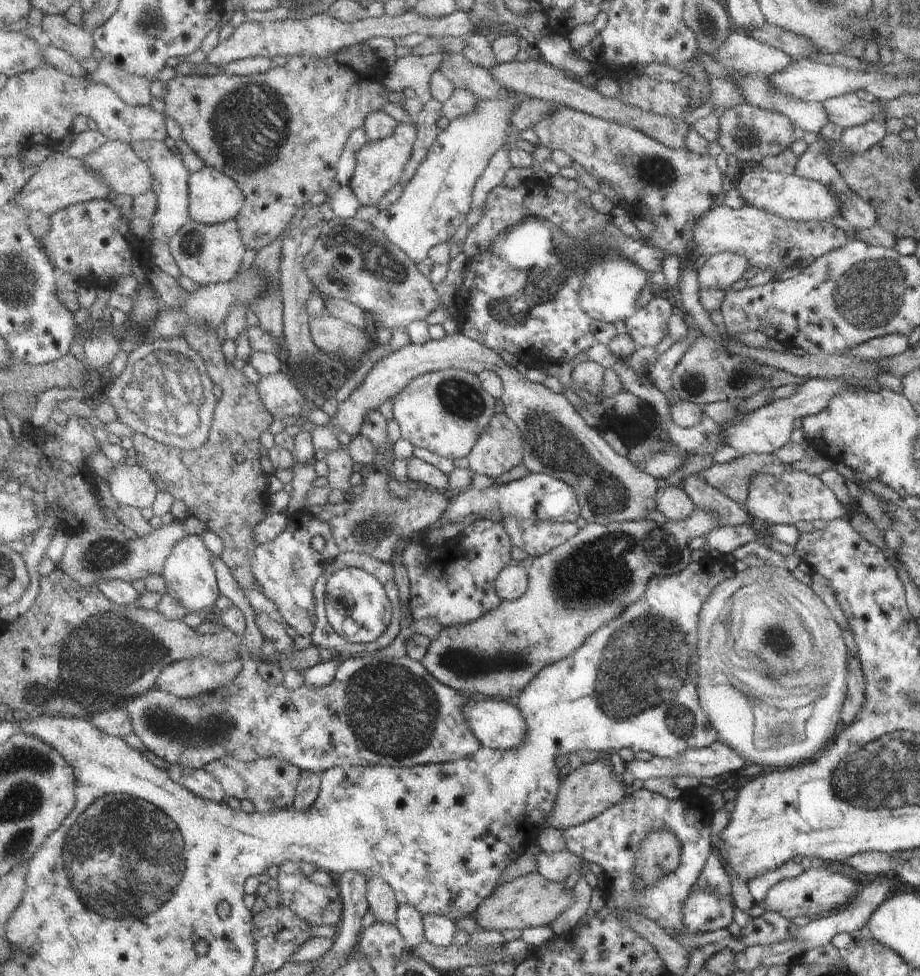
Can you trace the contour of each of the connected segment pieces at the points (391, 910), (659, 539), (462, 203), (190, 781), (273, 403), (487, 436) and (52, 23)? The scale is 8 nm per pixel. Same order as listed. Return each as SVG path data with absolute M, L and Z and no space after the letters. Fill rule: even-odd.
M373 876L371 880L368 880L368 890L367 902L369 902L371 914L375 916L377 922L395 926L398 923L399 906L391 885L385 882L385 878Z
M693 508L687 520L662 524L646 518L605 525L587 523L577 536L564 542L563 546L534 557L528 568L527 592L519 600L502 602L497 610L489 610L475 622L443 627L439 636L430 642L422 660L423 666L439 682L468 695L517 700L546 666L569 658L585 645L591 634L615 620L629 604L641 600L651 581L683 572L691 564L691 541L705 536L714 528L719 528L717 516L699 508Z
M505 96L499 100L483 100L477 104L479 108L475 108L471 114L461 116L457 120L450 122L448 127L440 131L429 156L425 162L419 166L417 174L404 186L402 195L386 209L377 214L377 217L371 221L371 224L381 230L392 244L399 246L415 264L423 262L429 256L431 248L437 244L448 243L455 232L459 230L459 226L467 220L469 212L471 212L471 202L473 202L473 190L477 187L479 178L482 178L487 165L494 154L505 146L505 142L511 136L511 116L513 112L520 106L525 96Z
M169 763L166 771L175 782L191 790L201 798L221 803L227 799L227 793L223 790L223 786L203 769Z
M287 371L262 376L257 385L263 404L276 419L303 414L307 400Z
M504 411L495 413L489 428L482 434L482 437L478 440L478 444L468 456L470 469L477 474L489 476L489 478L503 476L503 474L511 472L519 464L524 464L523 445L521 432L515 426L515 422Z
M65 14L47 15L42 19L43 38L69 52L75 60L87 60L94 56L96 44L91 32L71 24Z

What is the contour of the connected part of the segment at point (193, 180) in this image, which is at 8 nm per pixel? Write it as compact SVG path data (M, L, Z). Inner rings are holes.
M206 166L190 176L190 218L203 224L223 224L235 219L245 196L234 179Z

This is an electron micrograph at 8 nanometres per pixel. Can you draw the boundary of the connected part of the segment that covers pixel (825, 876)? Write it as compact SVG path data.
M820 866L817 869L809 868L793 878L784 878L767 890L760 905L765 912L776 912L783 918L797 916L817 918L825 912L833 912L843 908L857 892L857 884L851 878L845 878L837 872L829 872Z

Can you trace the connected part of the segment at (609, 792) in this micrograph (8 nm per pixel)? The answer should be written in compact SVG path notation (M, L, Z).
M600 755L595 761L574 769L561 784L559 798L555 802L555 812L543 822L538 832L544 828L557 828L565 831L571 826L589 822L601 816L603 812L607 812L609 808L613 808L615 804L623 802L630 794L621 776L613 772L616 768L609 762L606 755Z

